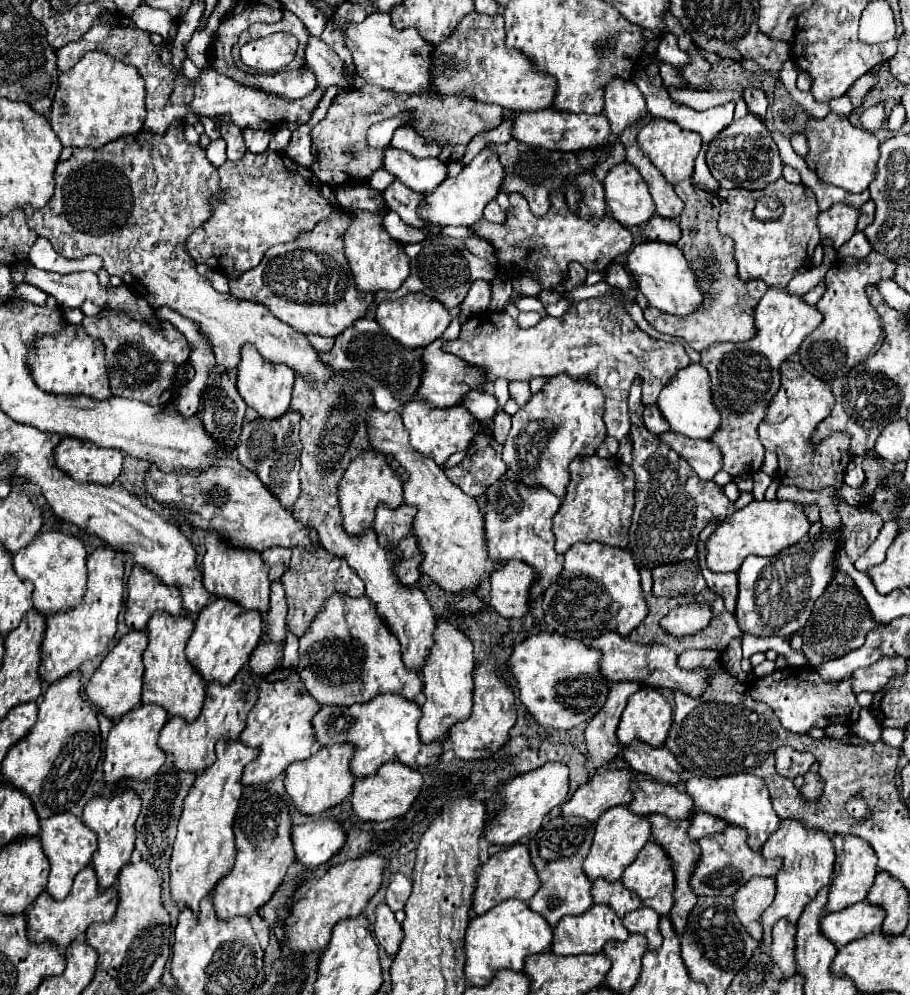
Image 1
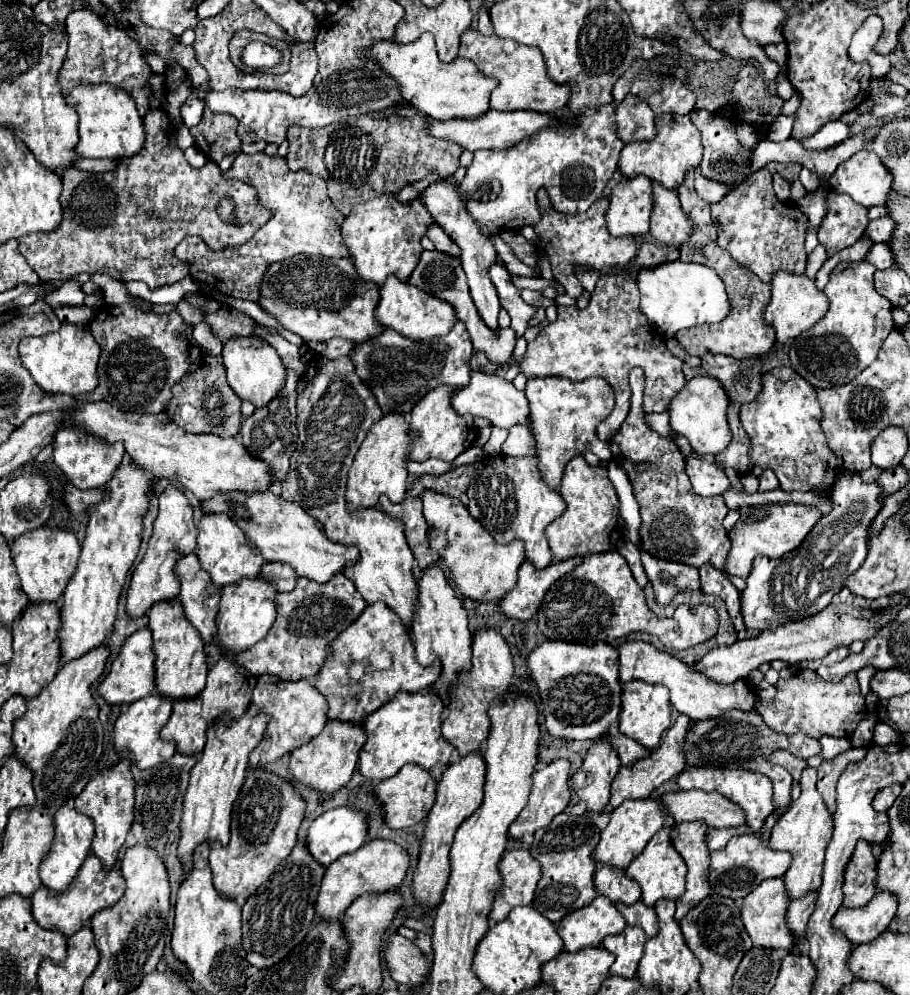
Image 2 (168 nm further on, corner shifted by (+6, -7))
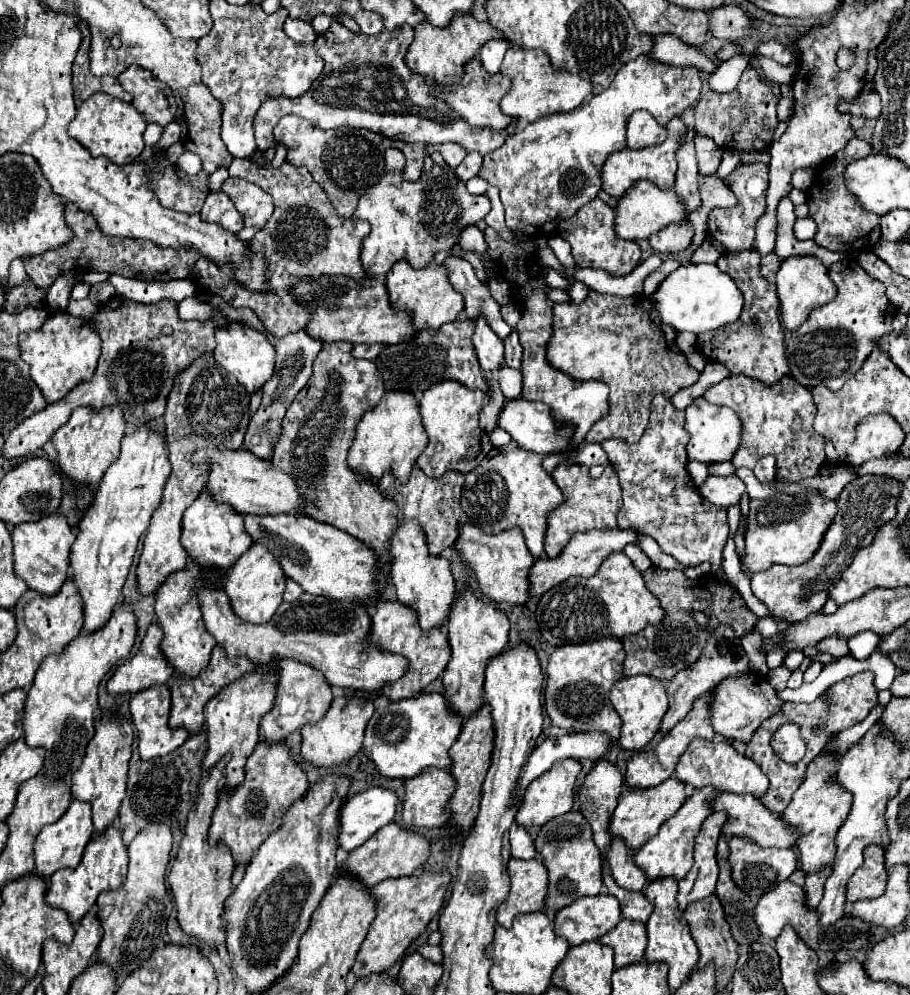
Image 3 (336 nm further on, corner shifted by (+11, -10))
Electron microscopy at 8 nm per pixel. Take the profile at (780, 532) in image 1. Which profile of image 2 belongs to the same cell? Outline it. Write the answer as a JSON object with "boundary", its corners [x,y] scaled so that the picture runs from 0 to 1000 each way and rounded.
{"boundary":[[[854,506],[854,508],[832,508],[825,510],[821,516],[814,518],[814,522],[808,526],[808,532],[803,532],[803,552],[801,560],[797,564],[797,576],[803,580],[821,580],[825,574],[825,566],[830,560],[847,560],[856,562],[863,556],[871,554],[880,548],[885,538],[891,534],[891,530],[902,522],[902,516],[896,510],[889,508],[871,508],[871,506]]]}

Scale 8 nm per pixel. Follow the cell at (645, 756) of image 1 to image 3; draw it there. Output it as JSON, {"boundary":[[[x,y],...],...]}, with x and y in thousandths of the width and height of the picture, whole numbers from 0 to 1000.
{"boundary":[[[655,643],[648,647],[624,647],[611,651],[602,665],[600,714],[604,724],[624,736],[666,736],[673,744],[681,740],[681,720],[670,708],[670,691],[684,681],[684,643]]]}

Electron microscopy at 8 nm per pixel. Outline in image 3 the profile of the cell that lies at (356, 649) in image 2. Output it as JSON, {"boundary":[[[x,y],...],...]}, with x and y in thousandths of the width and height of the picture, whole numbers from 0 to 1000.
{"boundary":[[[415,603],[413,615],[409,619],[409,637],[407,637],[407,643],[411,647],[415,647],[418,651],[422,651],[424,655],[442,657],[444,661],[451,663],[448,675],[442,679],[442,683],[433,685],[433,687],[426,687],[424,691],[418,693],[422,699],[426,699],[433,706],[462,697],[462,693],[468,691],[477,681],[481,681],[488,675],[490,667],[495,665],[492,639],[484,631],[464,633],[462,627],[459,627],[457,615],[451,609],[444,609],[437,603]]]}

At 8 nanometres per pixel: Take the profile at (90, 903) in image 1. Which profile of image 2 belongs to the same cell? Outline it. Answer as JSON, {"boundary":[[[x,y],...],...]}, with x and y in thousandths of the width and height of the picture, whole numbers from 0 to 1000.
{"boundary":[[[98,859],[93,867],[89,869],[82,885],[76,889],[71,897],[56,897],[49,891],[45,891],[36,902],[34,902],[34,918],[36,924],[47,932],[47,934],[60,934],[71,942],[78,942],[87,934],[91,934],[93,926],[98,926],[107,916],[124,912],[137,897],[137,885],[131,877],[131,869],[126,869],[122,875],[115,875],[113,869],[107,865],[107,861]]]}

